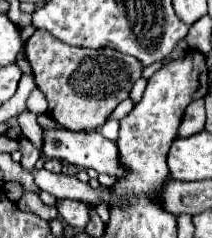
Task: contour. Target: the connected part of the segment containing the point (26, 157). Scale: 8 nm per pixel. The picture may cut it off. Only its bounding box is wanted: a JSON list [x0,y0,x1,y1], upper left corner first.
[19,140,41,170]

